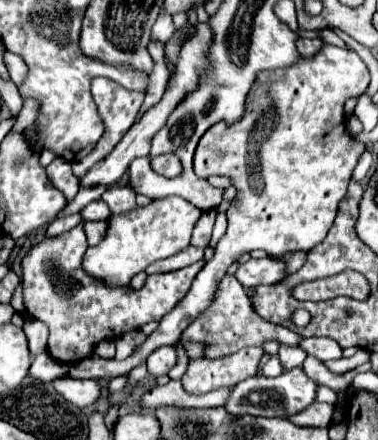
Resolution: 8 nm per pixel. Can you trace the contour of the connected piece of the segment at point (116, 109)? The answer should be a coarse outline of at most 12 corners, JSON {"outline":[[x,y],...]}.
{"outline":[[97,77],[93,95],[105,130],[97,147],[73,163],[81,179],[113,151],[135,123],[146,92]]}

